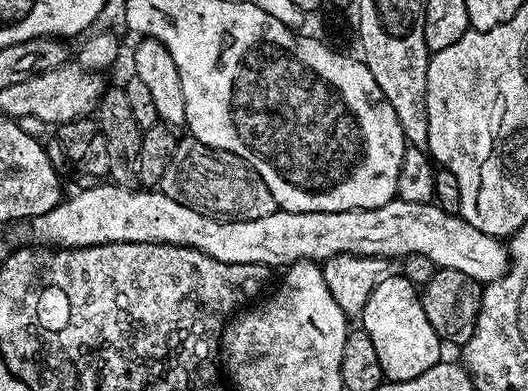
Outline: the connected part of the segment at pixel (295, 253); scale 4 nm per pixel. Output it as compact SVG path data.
M111 181L101 183L104 183L101 187L88 187L85 191L78 192L69 203L68 200L61 201L54 209L31 220L31 242L58 248L93 247L103 243L173 243L193 247L218 261L264 263L269 269L284 269L301 261L323 261L335 255L375 255L392 261L395 260L395 255L403 257L422 253L422 257L430 257L430 261L434 261L438 269L458 269L458 273L466 273L466 277L474 277L474 281L482 285L502 278L508 271L508 249L497 236L482 233L482 229L474 229L474 225L461 219L459 214L446 213L435 202L402 201L397 197L374 209L346 209L338 213L298 213L278 209L270 213L270 217L238 221L211 219L209 215L186 209L186 205L178 205L178 201L166 197L159 189L136 191L137 189L122 187Z

